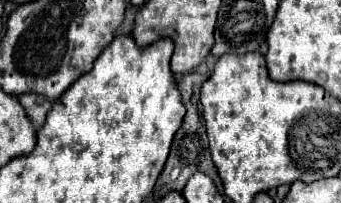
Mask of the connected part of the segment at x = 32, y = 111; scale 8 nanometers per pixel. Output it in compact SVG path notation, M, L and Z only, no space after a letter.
M33 93L19 95L17 101L25 107L27 117L29 117L29 121L33 123L35 131L39 131L41 125L45 123L45 117L47 117L47 113L49 113L49 109L51 109L53 103L51 103L49 99L45 99L45 97L41 97L41 95L33 95Z

